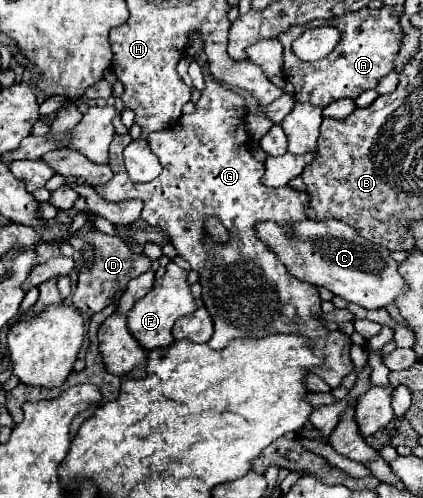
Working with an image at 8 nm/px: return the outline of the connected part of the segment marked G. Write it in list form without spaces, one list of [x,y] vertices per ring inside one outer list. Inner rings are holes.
[[[203,70],[203,74],[207,86],[195,104],[195,112],[181,116],[181,120],[167,130],[149,134],[151,150],[159,156],[163,172],[147,184],[131,182],[123,164],[123,148],[127,142],[115,138],[109,146],[113,180],[95,190],[107,200],[141,198],[145,204],[141,218],[151,226],[163,228],[179,256],[199,272],[199,282],[203,286],[201,298],[215,324],[215,332],[207,342],[211,348],[221,350],[235,338],[301,334],[323,360],[313,372],[331,388],[337,388],[343,378],[355,370],[349,358],[349,336],[341,330],[327,330],[323,326],[317,286],[293,278],[285,264],[255,236],[255,226],[261,220],[275,220],[281,226],[305,220],[307,194],[291,186],[269,188],[261,184],[265,166],[257,162],[247,148],[245,100],[219,86],[207,70]],[[207,216],[217,216],[225,228],[229,228],[231,240],[227,244],[215,244],[213,248],[201,244],[203,220]]]

